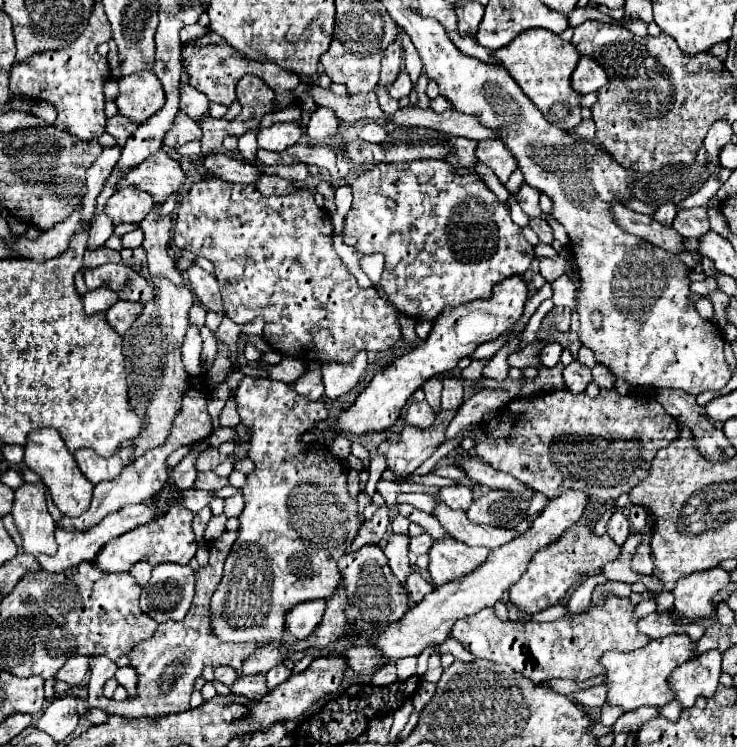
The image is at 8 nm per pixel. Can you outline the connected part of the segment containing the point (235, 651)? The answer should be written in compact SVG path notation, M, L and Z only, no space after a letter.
M223 532L217 540L209 544L209 552L211 552L209 564L195 572L195 598L193 598L193 608L189 610L189 614L181 622L159 624L153 638L139 642L131 650L129 660L139 676L139 684L137 684L139 694L137 698L125 700L125 714L121 716L157 718L157 716L185 712L189 710L193 684L203 674L205 666L231 666L240 671L243 662L259 648L259 644L255 642L243 642L243 644L221 642L213 634L213 626L211 626L211 612L209 612L211 596L221 582L223 562L235 540L237 540L237 532Z

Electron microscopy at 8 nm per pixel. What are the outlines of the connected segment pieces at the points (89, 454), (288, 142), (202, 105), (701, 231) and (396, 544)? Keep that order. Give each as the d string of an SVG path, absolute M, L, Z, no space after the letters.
M79 448L75 450L75 462L81 468L81 472L87 476L91 484L99 484L103 480L111 480L123 470L121 458L115 454L111 458L99 456L93 448Z
M283 122L283 124L273 124L269 128L259 128L257 142L259 142L259 148L263 148L263 150L283 152L285 148L297 144L301 134L303 134L301 126L297 126L293 122Z
M181 82L181 88L179 88L179 108L193 120L201 120L203 116L209 114L209 100L203 92L199 92L197 88L193 88L191 84L185 84Z
M713 196L705 206L697 208L687 208L681 210L675 216L673 228L683 236L683 238L701 238L709 232L709 220L707 220L707 210L717 206L717 196Z
M391 534L383 552L385 552L387 560L389 560L389 568L393 570L393 574L399 578L401 584L405 584L409 572L413 570L413 566L409 564L409 558L407 558L409 536L405 536L405 534Z

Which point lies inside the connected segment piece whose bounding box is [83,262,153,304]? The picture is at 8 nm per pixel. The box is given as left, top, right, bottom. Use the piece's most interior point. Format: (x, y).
(129, 285)

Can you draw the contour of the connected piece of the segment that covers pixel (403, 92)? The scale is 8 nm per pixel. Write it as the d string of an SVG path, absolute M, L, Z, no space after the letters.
M401 70L399 72L399 76L397 76L397 80L393 82L393 84L389 84L387 86L387 92L393 96L393 98L403 98L403 96L407 96L409 92L411 92L411 88L413 88L413 82L411 82L411 78L409 78L409 74L407 74L407 70Z

